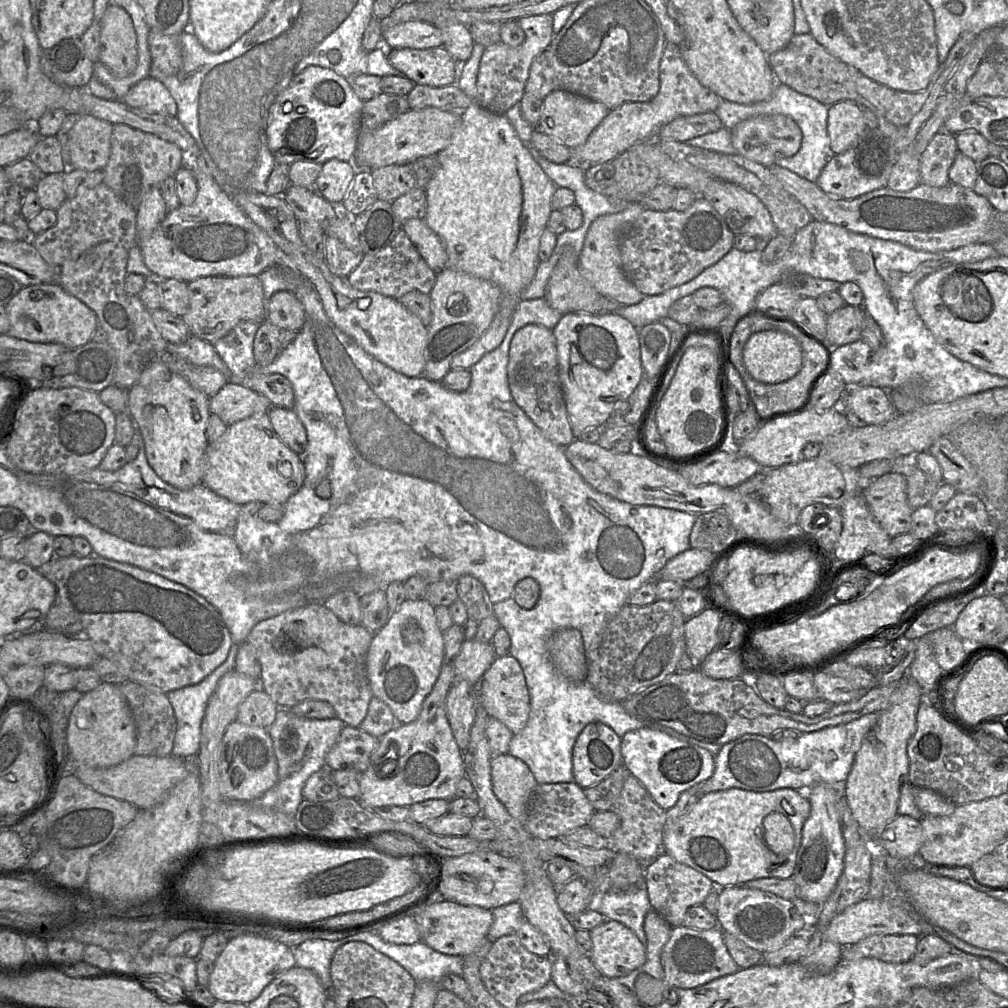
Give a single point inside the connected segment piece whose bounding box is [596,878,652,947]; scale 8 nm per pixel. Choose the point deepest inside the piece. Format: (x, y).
(629, 908)

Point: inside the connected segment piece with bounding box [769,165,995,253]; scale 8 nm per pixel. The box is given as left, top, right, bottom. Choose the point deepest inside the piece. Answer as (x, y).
(929, 219)

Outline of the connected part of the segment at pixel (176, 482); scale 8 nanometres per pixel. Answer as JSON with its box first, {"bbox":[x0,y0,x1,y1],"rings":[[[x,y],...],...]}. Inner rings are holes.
{"bbox":[127,358,209,490],"rings":[[[162,358],[153,361],[127,389],[128,412],[143,438],[147,462],[160,479],[175,488],[186,490],[203,484],[209,399],[172,372]]]}

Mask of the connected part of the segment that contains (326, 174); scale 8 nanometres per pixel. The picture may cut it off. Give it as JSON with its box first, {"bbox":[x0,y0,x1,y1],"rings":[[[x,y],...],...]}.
{"bbox":[314,159,357,204],"rings":[[[330,159],[314,183],[314,189],[329,202],[335,204],[345,199],[357,172],[353,162]]]}

